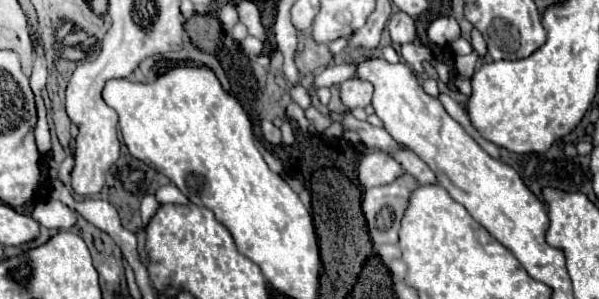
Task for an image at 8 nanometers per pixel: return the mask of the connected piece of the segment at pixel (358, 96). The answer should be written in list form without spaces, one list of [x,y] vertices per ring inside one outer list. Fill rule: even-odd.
[[[352,77],[340,85],[340,99],[346,107],[356,109],[356,107],[366,107],[372,101],[372,85],[364,79]]]

